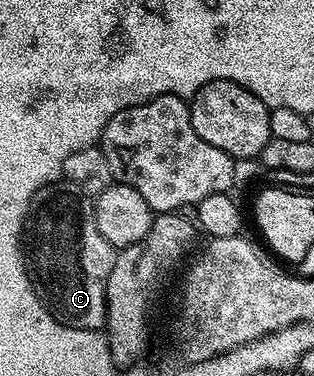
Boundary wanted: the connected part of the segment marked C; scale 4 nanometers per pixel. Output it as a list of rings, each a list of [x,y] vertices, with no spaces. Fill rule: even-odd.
[[[63,183],[39,189],[29,203],[27,217],[23,221],[21,248],[25,254],[27,273],[36,293],[42,296],[47,310],[62,325],[74,329],[104,328],[107,320],[107,280],[109,271],[113,271],[117,249],[107,242],[101,231],[97,231],[94,204],[84,194]]]

